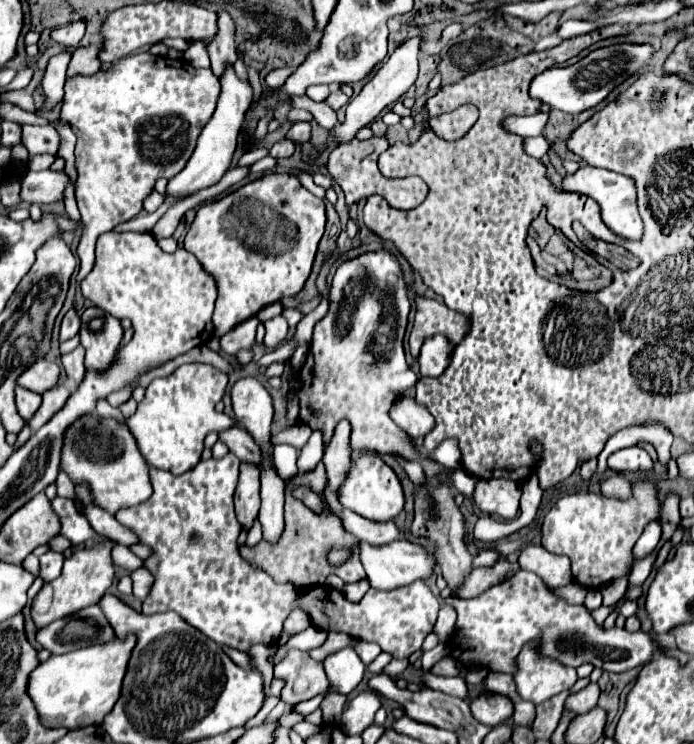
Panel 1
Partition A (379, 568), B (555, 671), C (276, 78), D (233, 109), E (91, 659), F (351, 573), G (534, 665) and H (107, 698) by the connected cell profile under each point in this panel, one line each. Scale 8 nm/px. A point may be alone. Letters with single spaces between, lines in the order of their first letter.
A
B G
C
D
E H
F

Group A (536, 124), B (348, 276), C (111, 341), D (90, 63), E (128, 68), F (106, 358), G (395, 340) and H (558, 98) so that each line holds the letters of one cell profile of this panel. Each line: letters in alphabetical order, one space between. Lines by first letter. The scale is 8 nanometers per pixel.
A
B G
C F
D
E
H

